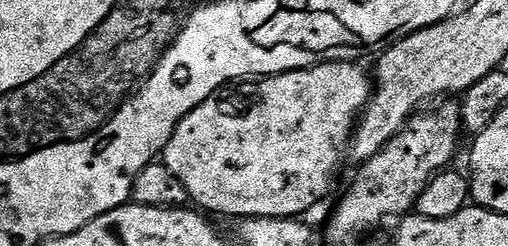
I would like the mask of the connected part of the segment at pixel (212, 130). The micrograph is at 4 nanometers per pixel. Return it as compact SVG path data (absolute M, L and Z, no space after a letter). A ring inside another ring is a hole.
M321 62L318 66L309 66L306 70L288 70L285 74L270 74L268 76L262 76L256 80L241 80L236 84L230 84L222 89L215 91L210 98L203 100L203 104L199 104L194 108L191 113L188 114L185 119L175 128L175 132L171 136L171 140L163 151L163 161L167 168L171 168L171 172L175 172L175 176L179 176L179 184L183 184L183 188L187 188L189 193L189 202L194 207L200 208L202 211L208 212L210 215L213 214L226 214L227 217L233 218L232 220L240 220L243 218L291 218L296 219L298 216L305 216L309 209L312 208L316 202L321 202L329 193L333 190L333 181L337 178L337 169L341 166L341 161L344 160L345 154L347 158L347 151L351 146L351 139L353 137L354 129L359 121L359 115L364 111L365 107L368 106L370 98L373 97L374 83L360 70L360 65L351 62Z

